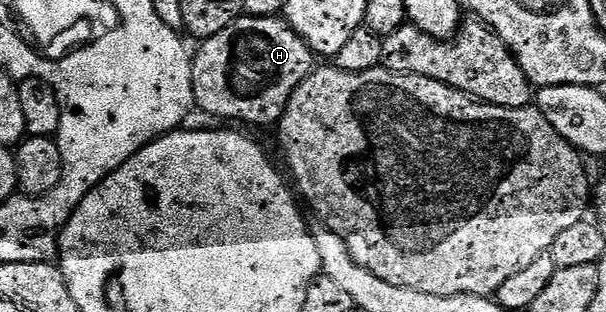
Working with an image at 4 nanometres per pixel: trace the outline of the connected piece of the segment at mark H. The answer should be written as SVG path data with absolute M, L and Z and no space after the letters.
M276 16L237 19L235 24L203 41L199 47L200 52L198 48L192 67L195 107L209 112L212 116L225 116L228 120L241 120L244 124L275 125L280 121L290 98L311 74L312 60L314 61L313 53L303 38L283 19Z

